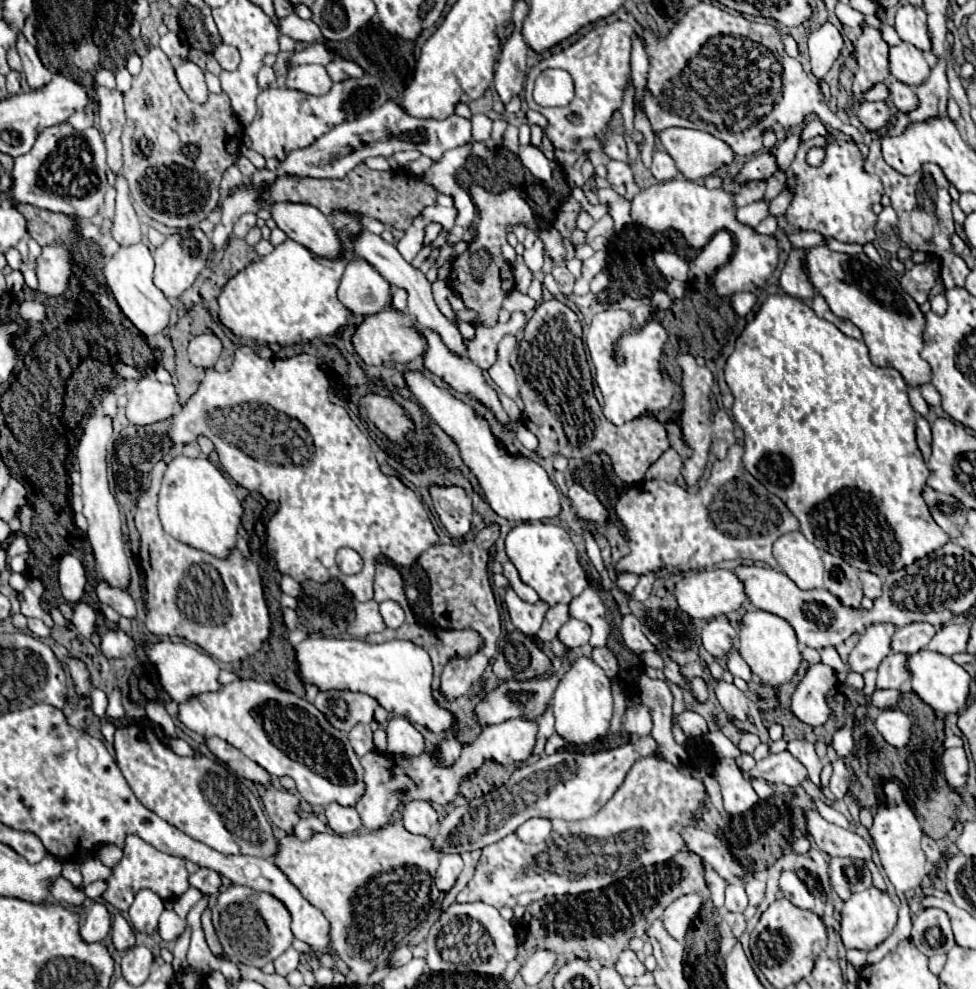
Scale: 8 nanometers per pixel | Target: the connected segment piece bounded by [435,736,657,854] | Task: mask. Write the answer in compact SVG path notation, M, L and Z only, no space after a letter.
M647 736L637 742L629 742L619 748L595 754L577 754L563 750L551 756L541 756L535 764L517 768L509 782L489 792L489 796L469 800L469 804L449 812L445 820L439 824L435 844L445 854L461 854L467 850L485 848L513 834L525 820L533 816L563 820L589 818L609 802L609 798L623 784L629 768L649 752L657 752L657 744L653 738Z

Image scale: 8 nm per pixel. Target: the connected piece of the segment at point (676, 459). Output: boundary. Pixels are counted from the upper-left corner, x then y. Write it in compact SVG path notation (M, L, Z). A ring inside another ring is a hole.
M669 448L667 452L663 452L663 456L649 468L647 472L647 480L665 480L665 482L675 482L681 476L681 468L683 468L683 458Z

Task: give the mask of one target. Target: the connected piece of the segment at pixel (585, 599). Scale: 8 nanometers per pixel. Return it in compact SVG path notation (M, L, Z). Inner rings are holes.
M588 586L583 592L569 604L569 614L577 620L583 620L591 626L591 646L605 646L609 638L609 622L607 622L607 610L599 598L599 594L593 586Z

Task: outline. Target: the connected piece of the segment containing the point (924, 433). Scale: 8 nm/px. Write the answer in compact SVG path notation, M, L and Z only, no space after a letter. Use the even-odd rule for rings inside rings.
M917 414L917 444L919 444L923 458L929 460L929 456L931 456L931 426L919 414Z

